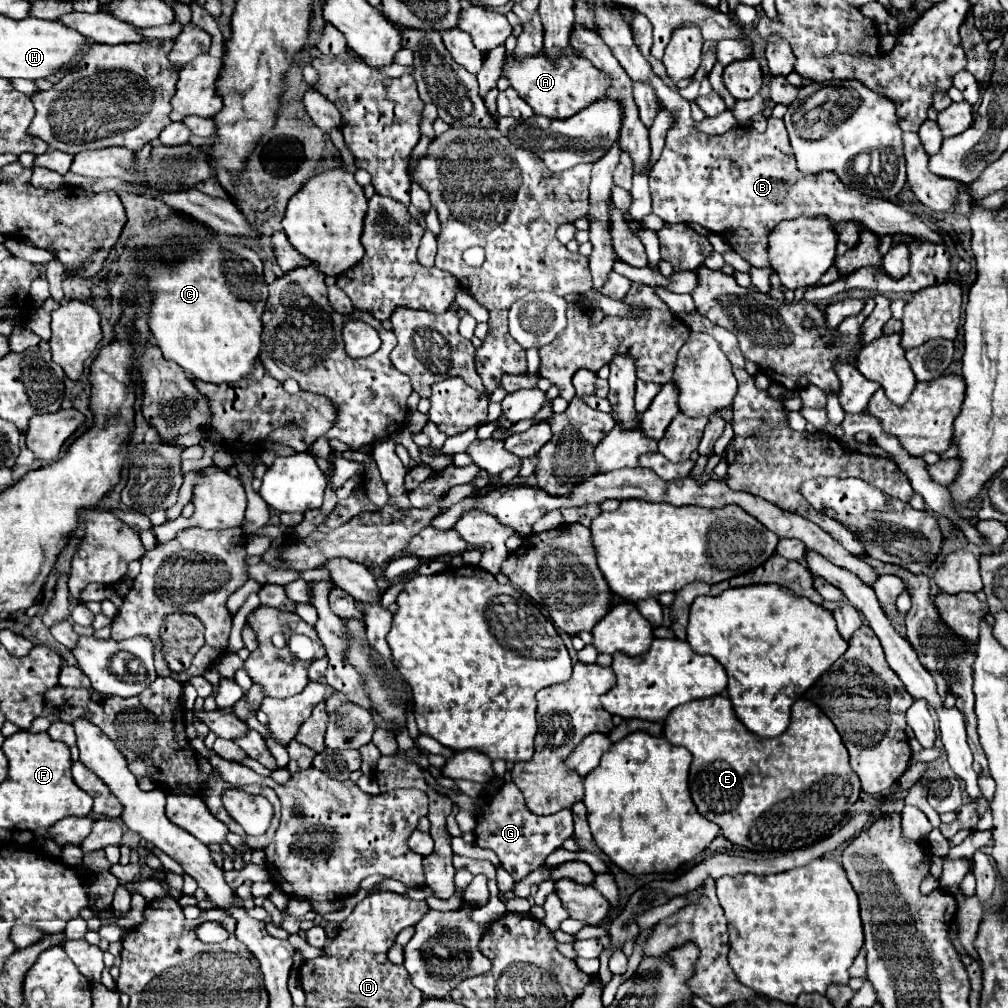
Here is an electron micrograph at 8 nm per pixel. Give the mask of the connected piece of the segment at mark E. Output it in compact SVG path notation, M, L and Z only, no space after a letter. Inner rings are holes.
M720 694L720 696L714 696L714 698L704 698L704 700L696 700L696 702L688 702L688 704L682 704L680 708L674 708L674 712L666 718L664 722L664 736L670 744L674 746L684 746L686 750L692 752L692 766L690 766L690 794L692 794L692 800L698 808L698 812L716 822L720 828L722 828L722 834L732 842L732 844L738 844L738 846L744 846L748 850L756 850L760 854L786 854L786 852L792 852L792 850L800 850L800 848L808 848L808 846L814 846L818 842L822 842L826 836L830 836L838 826L844 826L846 824L846 818L848 818L848 810L850 806L858 800L858 780L856 780L856 774L852 772L850 764L848 764L848 750L844 748L844 742L840 740L840 734L836 732L834 724L828 720L828 716L824 716L824 712L820 712L820 708L816 708L816 704L812 704L810 700L806 698L800 698L796 700L796 704L792 706L792 722L788 726L788 730L778 736L778 738L758 738L756 734L748 732L744 728L744 724L740 724L740 720L734 716L734 710L732 710L732 704L728 700L728 696Z

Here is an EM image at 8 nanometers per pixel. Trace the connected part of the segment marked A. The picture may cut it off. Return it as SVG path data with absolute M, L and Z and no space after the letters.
M572 48L556 62L550 62L544 52L524 60L506 60L504 74L510 80L510 86L530 104L530 108L536 114L548 118L570 118L592 102L602 100L610 84L608 78L604 78L586 58L578 56Z

